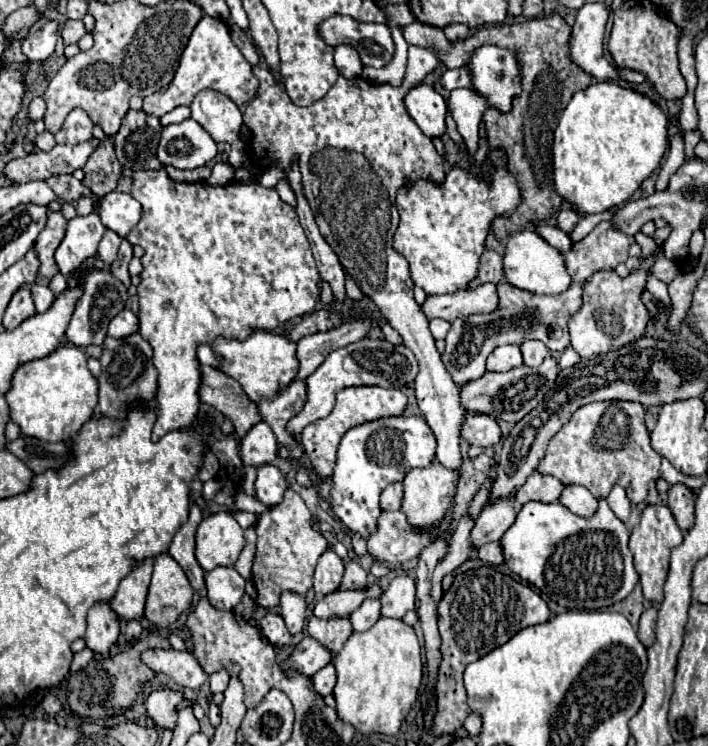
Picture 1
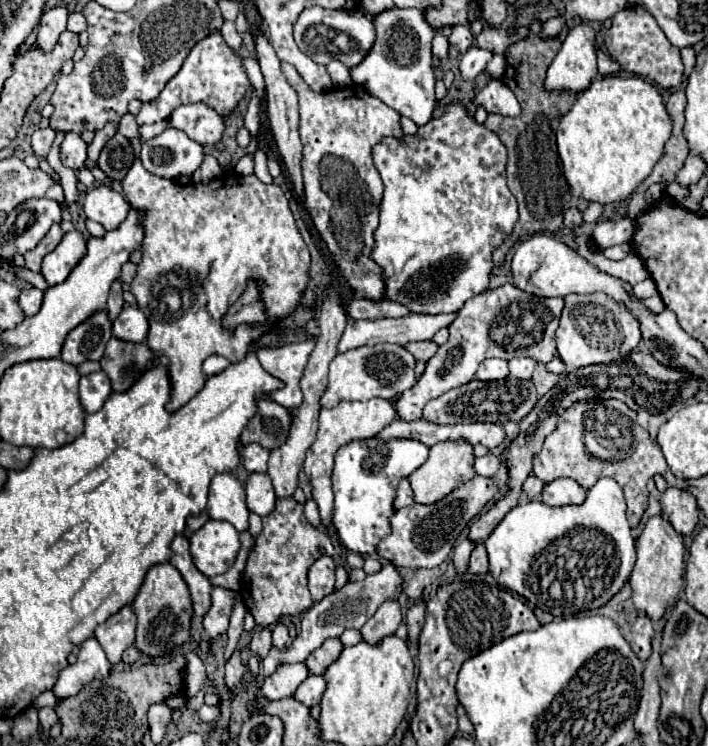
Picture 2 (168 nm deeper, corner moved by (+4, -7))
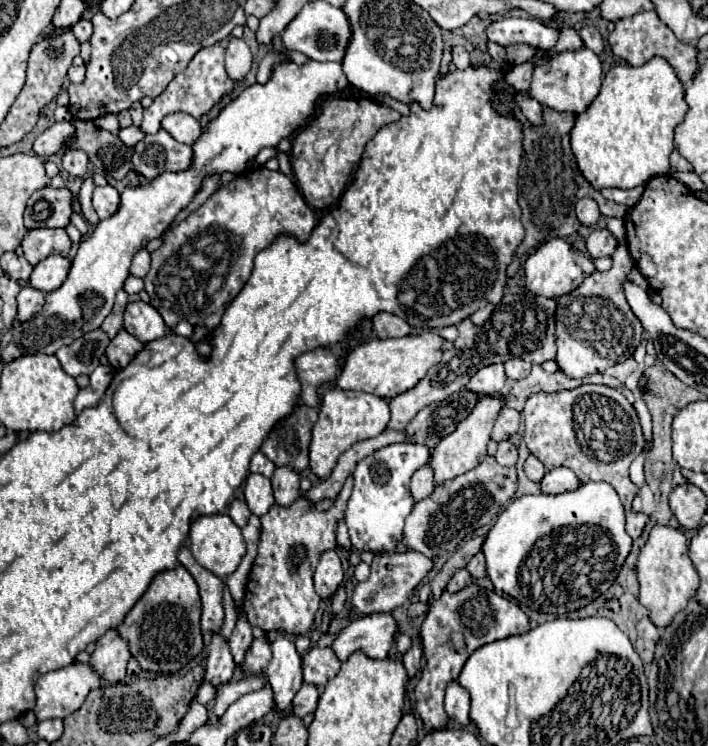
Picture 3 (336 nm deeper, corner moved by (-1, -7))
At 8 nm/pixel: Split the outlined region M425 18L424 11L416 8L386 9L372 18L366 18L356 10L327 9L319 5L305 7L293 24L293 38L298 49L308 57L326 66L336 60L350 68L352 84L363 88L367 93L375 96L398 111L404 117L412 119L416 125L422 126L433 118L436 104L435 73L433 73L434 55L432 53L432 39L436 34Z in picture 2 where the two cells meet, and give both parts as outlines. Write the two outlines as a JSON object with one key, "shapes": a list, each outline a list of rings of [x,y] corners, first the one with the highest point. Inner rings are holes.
{"shapes":[[[[319,5],[305,7],[293,24],[293,38],[298,49],[323,66],[333,60],[340,61],[347,68],[358,66],[371,50],[375,37],[370,18],[356,10],[327,9]]],[[[395,6],[373,15],[370,20],[375,29],[375,41],[362,63],[350,68],[352,84],[412,119],[416,125],[425,125],[433,118],[437,101],[432,53],[432,39],[437,31],[427,22],[424,11],[416,8]]]]}

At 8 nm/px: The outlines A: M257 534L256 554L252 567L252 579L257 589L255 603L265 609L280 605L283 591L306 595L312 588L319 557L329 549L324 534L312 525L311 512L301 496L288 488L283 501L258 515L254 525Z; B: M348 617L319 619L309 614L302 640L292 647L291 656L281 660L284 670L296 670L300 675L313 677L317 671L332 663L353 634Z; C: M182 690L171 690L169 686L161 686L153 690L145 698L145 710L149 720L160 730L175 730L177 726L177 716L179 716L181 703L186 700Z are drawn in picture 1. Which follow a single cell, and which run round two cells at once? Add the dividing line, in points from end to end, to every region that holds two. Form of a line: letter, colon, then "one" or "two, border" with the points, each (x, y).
A: one
B: two, border (306, 633), (321, 643), (336, 652)
C: one

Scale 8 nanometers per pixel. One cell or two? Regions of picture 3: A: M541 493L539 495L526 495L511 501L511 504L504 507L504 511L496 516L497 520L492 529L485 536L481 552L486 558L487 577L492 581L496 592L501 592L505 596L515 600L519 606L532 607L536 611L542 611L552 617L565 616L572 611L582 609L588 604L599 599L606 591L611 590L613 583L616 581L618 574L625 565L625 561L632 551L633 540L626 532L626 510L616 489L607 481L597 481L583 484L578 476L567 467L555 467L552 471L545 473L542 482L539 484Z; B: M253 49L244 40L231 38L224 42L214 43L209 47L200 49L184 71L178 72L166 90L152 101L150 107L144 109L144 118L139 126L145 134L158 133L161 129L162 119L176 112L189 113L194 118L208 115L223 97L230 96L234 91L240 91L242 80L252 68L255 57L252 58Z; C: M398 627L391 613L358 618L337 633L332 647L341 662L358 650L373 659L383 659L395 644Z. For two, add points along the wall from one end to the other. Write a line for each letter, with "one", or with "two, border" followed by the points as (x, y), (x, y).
A: two, border (583, 484), (573, 490), (566, 490), (560, 494), (541, 492)
B: two, border (225, 43), (225, 70), (231, 76), (239, 78)
C: one

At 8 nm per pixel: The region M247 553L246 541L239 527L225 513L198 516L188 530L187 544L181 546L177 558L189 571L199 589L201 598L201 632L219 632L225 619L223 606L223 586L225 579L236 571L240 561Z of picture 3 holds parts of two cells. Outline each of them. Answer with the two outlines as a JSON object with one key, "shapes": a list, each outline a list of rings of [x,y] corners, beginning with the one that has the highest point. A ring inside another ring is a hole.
{"shapes":[[[[226,512],[195,518],[192,527],[188,530],[187,545],[191,549],[192,556],[196,558],[196,562],[223,581],[236,571],[240,561],[247,553],[242,531]]],[[[187,544],[181,546],[177,558],[179,564],[192,575],[199,589],[201,632],[219,632],[225,619],[222,593],[225,582],[196,562]]]]}

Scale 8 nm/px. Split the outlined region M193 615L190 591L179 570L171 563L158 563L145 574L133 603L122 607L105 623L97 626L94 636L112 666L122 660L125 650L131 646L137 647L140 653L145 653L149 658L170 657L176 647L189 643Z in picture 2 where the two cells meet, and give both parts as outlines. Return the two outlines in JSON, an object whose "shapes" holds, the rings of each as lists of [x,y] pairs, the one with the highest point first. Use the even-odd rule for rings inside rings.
{"shapes":[[[[158,563],[145,574],[135,600],[130,604],[136,615],[136,638],[134,647],[149,658],[170,657],[171,653],[190,640],[191,619],[194,615],[193,604],[187,583],[179,570],[171,563]]],[[[129,604],[95,628],[95,639],[103,648],[110,665],[117,665],[122,660],[125,650],[134,646],[136,622],[135,612]]]]}

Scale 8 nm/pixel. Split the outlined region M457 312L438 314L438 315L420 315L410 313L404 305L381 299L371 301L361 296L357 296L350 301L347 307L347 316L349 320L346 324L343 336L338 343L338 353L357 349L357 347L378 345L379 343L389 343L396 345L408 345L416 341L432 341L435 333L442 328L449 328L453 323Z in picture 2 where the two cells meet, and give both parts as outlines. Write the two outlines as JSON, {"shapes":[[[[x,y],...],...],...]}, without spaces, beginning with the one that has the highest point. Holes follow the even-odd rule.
{"shapes":[[[[357,296],[350,301],[347,307],[347,316],[352,320],[376,320],[383,318],[401,318],[410,314],[409,309],[404,305],[381,299],[371,301]]],[[[457,312],[438,314],[438,315],[420,315],[410,313],[401,318],[383,318],[376,320],[352,320],[349,319],[343,336],[338,343],[338,353],[357,349],[357,347],[378,345],[379,343],[389,343],[396,345],[408,345],[416,341],[432,341],[435,333],[442,328],[449,328],[453,323]]]]}

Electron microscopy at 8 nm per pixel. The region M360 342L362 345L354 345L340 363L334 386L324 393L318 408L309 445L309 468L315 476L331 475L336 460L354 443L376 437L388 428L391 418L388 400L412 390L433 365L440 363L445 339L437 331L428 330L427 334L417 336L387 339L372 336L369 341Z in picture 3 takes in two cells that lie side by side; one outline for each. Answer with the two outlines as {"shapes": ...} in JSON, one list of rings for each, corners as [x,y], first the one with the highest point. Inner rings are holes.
{"shapes":[[[[435,330],[427,334],[410,335],[399,338],[380,339],[372,336],[369,341],[362,340],[362,345],[354,345],[340,363],[339,375],[334,386],[344,391],[361,391],[389,400],[396,395],[404,394],[418,385],[433,365],[442,359],[442,344],[445,339]]],[[[333,386],[331,390],[326,391],[323,395],[323,402],[318,408],[316,424],[312,431],[312,439],[309,445],[309,468],[315,476],[327,477],[332,474],[336,460],[342,453],[346,452],[354,443],[363,439],[371,439],[380,435],[381,431],[388,428],[391,418],[389,402],[383,397],[364,393],[361,391],[344,391]]]]}

